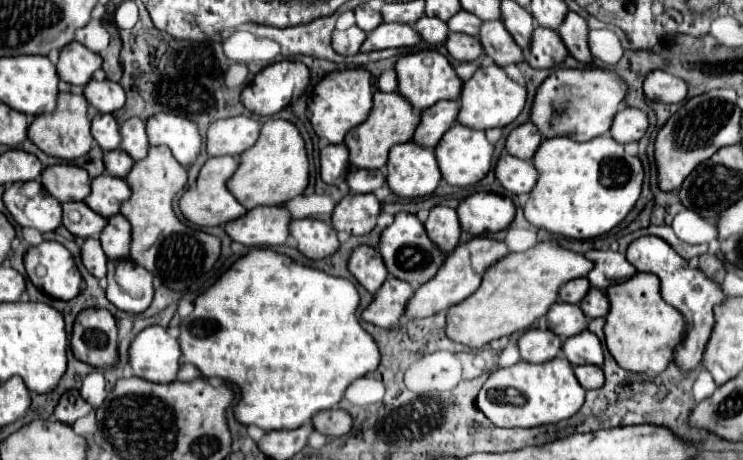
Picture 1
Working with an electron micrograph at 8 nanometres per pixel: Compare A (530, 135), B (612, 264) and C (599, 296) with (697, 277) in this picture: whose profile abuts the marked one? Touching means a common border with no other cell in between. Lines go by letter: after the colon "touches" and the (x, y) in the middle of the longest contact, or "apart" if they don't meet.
A: apart
B: touches (631, 262)
C: apart

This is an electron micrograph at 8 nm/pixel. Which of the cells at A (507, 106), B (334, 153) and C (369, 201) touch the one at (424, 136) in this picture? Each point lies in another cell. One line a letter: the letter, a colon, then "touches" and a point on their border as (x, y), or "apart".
A: touches (458, 110)
B: apart
C: apart

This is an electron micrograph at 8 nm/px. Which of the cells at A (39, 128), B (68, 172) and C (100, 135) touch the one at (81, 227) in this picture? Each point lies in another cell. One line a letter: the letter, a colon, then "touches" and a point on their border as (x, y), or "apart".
A: apart
B: touches (73, 201)
C: apart

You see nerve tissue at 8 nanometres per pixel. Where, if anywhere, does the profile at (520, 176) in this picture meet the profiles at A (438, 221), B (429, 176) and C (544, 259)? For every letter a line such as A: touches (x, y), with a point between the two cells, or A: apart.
A: apart
B: apart
C: apart

